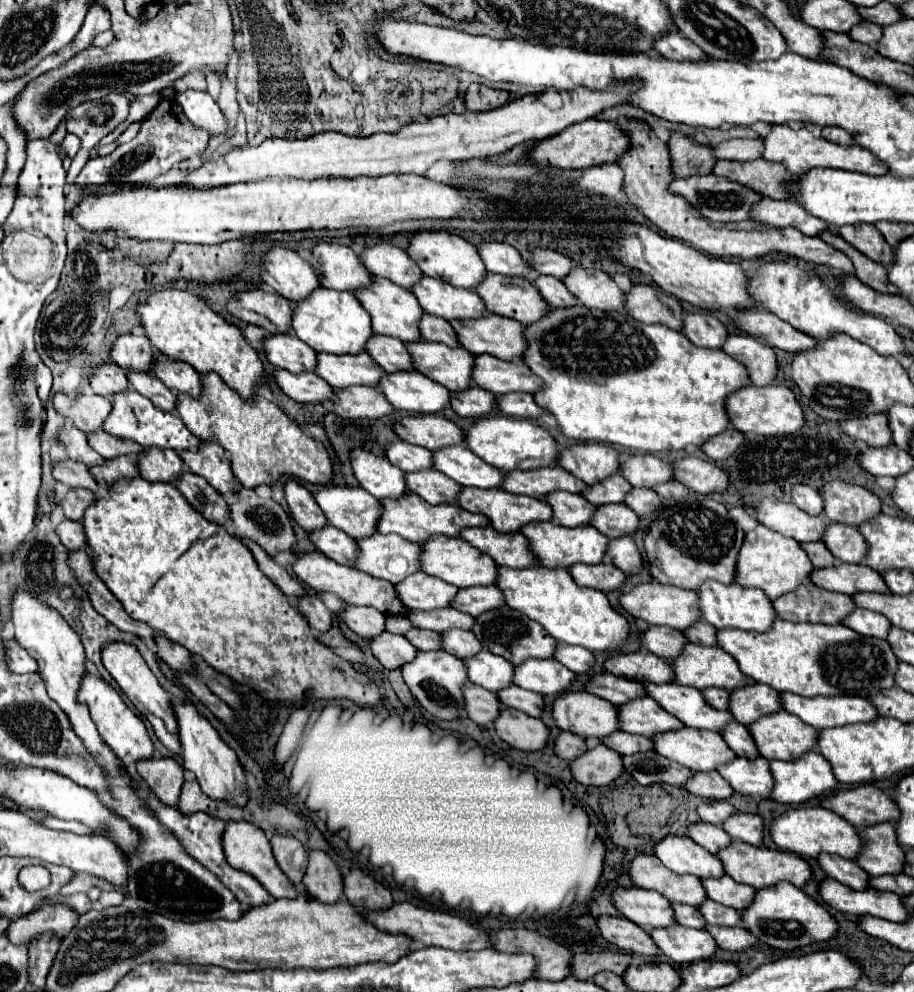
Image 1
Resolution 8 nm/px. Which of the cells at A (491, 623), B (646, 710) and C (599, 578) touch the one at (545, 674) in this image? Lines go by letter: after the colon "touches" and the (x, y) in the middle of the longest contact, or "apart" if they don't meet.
A: touches (534, 658)
B: apart
C: apart

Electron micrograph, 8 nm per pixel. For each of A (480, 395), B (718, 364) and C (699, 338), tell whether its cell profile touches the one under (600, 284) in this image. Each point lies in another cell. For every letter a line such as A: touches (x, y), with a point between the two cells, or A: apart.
A: apart
B: touches (600, 309)
C: apart

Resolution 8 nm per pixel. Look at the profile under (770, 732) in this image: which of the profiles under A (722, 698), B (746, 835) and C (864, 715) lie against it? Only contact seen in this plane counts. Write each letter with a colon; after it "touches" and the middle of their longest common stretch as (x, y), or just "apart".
A: apart
B: apart
C: touches (801, 719)

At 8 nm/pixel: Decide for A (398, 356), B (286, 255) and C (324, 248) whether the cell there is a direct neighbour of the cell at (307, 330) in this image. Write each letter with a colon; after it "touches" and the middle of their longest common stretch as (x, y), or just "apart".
A: touches (366, 342)
B: touches (308, 296)
C: touches (337, 289)

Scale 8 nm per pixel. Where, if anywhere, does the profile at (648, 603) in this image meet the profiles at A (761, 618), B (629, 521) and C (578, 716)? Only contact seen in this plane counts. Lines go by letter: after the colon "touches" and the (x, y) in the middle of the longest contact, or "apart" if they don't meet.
A: touches (699, 604)
B: apart
C: apart

